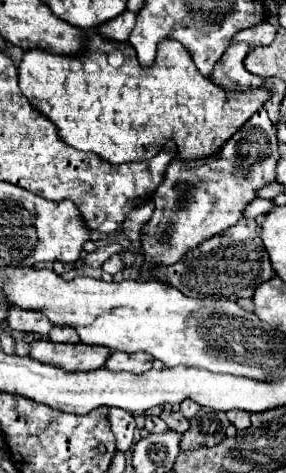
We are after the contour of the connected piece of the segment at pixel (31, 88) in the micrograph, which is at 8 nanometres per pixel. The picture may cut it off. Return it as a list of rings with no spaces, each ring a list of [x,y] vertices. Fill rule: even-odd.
[[[88,34],[88,48],[82,56],[54,56],[42,50],[26,50],[22,64],[18,68],[20,90],[28,98],[28,102],[42,116],[54,122],[58,136],[72,148],[82,152],[92,152],[110,164],[122,164],[124,160],[138,158],[138,144],[132,142],[148,142],[152,140],[172,140],[176,142],[176,152],[180,160],[200,160],[220,152],[222,144],[234,136],[242,124],[250,120],[254,112],[258,112],[266,100],[270,100],[270,92],[266,88],[232,92],[218,88],[210,78],[202,76],[186,48],[178,42],[164,40],[158,46],[158,56],[150,68],[142,68],[136,60],[136,52],[126,42],[106,40],[100,34]],[[102,50],[122,50],[124,64],[120,68],[112,68],[106,62],[106,54]]]

